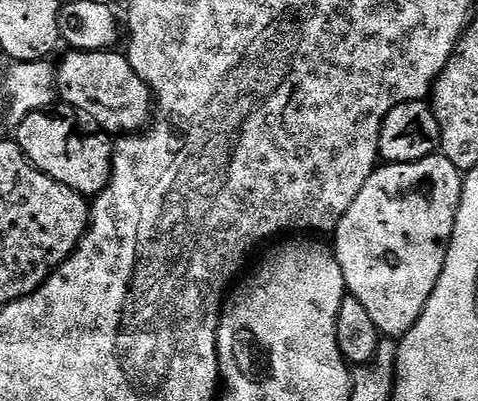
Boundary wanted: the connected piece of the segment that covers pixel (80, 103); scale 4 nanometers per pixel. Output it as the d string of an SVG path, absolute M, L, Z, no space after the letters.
M115 49L99 50L98 52L82 52L73 50L65 53L60 66L55 67L56 93L59 101L64 101L72 110L85 114L92 122L97 122L99 129L108 136L127 136L143 131L149 125L154 113L154 99L152 90L144 83L142 78L134 72L134 68L128 63L123 53L116 54Z

